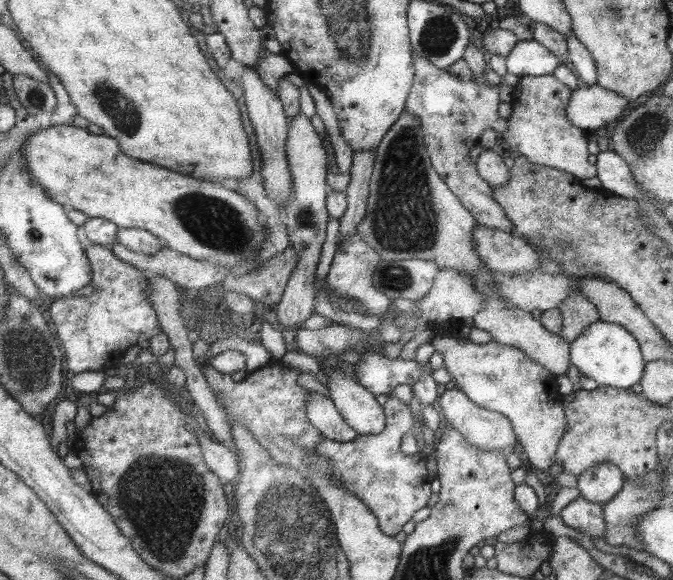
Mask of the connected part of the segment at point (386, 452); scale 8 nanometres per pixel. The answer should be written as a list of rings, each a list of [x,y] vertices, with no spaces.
[[[390,394],[387,401],[382,406],[385,411],[386,427],[384,431],[381,431],[376,435],[357,435],[355,439],[349,442],[340,442],[329,439],[321,439],[319,443],[314,446],[314,454],[316,456],[322,456],[326,462],[328,462],[328,468],[330,468],[330,478],[340,484],[341,488],[344,488],[345,492],[352,493],[363,504],[368,506],[368,509],[376,516],[379,521],[380,531],[393,537],[393,534],[397,534],[401,530],[401,526],[411,518],[411,514],[419,508],[423,508],[427,496],[431,494],[429,492],[429,482],[427,482],[427,470],[425,470],[425,459],[421,454],[420,449],[424,446],[423,437],[421,433],[414,432],[414,438],[416,440],[416,446],[419,451],[416,453],[419,458],[407,458],[407,455],[403,452],[399,452],[399,442],[401,442],[401,436],[409,430],[413,430],[413,418],[411,418],[411,411],[409,406],[401,399],[394,397]]]

